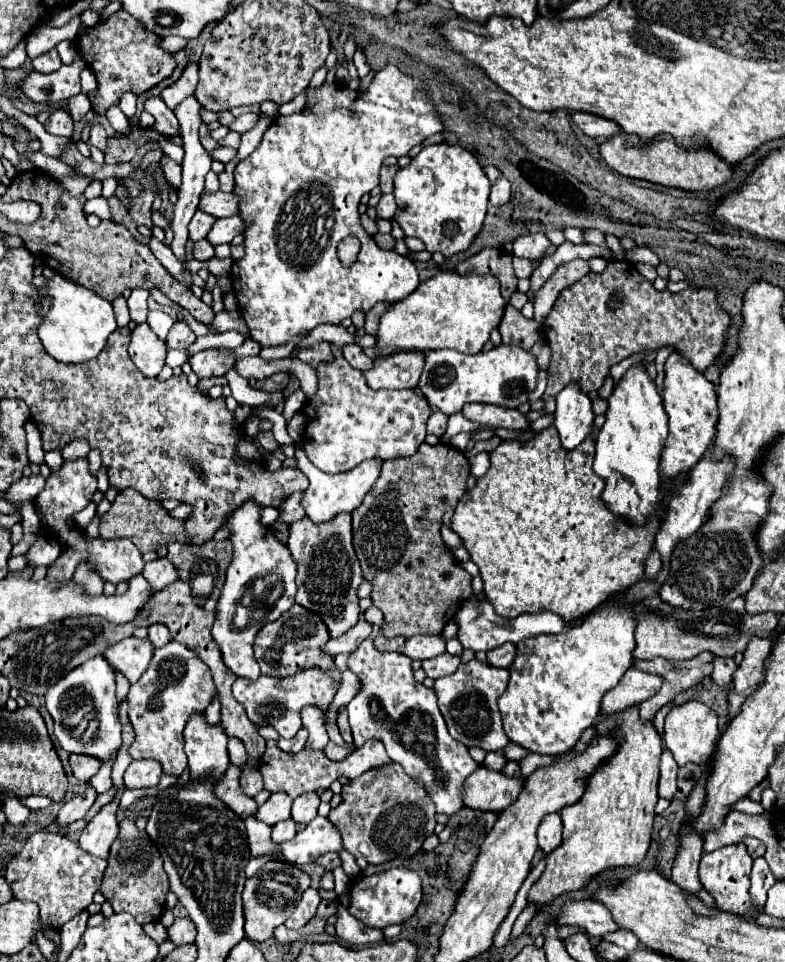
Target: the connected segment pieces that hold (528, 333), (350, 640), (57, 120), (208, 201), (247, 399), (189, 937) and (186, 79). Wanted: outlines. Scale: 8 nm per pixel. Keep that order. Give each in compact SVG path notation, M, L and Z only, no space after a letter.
M512 304L506 306L498 330L502 334L504 344L514 344L514 346L520 346L524 350L530 350L532 344L542 338L540 324L536 320L524 318L520 314L520 310L516 310Z
M360 620L360 622L358 622L352 630L348 630L344 636L334 638L334 640L328 640L320 650L322 650L324 654L330 654L332 658L336 658L338 654L350 654L350 652L354 652L354 650L360 646L360 642L362 642L364 638L368 638L370 630L372 630L372 626L370 626L366 620Z
M54 110L50 114L50 118L44 122L44 128L48 134L54 134L54 136L64 136L64 138L72 138L72 132L74 132L74 122L70 118L70 114L66 110Z
M206 192L200 198L198 210L212 214L214 218L224 218L224 216L234 216L236 214L236 196L234 194L224 194L224 192Z
M228 370L228 384L232 390L232 396L240 402L240 404L248 404L252 406L260 406L260 404L282 404L286 402L286 394L284 392L262 392L262 390L254 390L248 386L248 382L236 374L236 370Z
M176 918L174 924L168 928L168 938L180 946L180 944L192 944L196 938L196 926L192 926L190 918Z
M188 64L182 78L176 80L172 86L168 86L166 90L162 90L160 98L164 100L164 104L170 108L170 110L176 110L176 106L186 100L188 96L194 94L196 90L196 84L198 84L198 66L196 64Z

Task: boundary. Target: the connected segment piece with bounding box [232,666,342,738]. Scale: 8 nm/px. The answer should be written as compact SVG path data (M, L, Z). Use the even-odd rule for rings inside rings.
M308 668L290 678L272 678L260 676L258 680L238 678L232 686L234 698L244 706L246 716L256 726L272 726L282 738L294 738L296 732L302 728L300 710L306 706L316 706L324 714L324 722L328 722L328 710L334 702L334 694L340 688L342 672L334 668Z

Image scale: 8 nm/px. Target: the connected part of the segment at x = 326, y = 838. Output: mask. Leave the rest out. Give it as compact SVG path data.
M316 816L302 832L294 836L294 840L282 842L280 850L286 858L298 866L316 862L326 852L336 852L342 848L340 834L336 828L330 826L328 818Z

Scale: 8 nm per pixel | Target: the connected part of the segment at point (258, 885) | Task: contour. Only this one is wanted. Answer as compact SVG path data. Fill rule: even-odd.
M268 862L254 878L246 880L244 886L244 932L248 936L248 940L252 942L264 942L268 938L272 938L274 928L280 926L286 918L290 918L290 914L296 908L298 898L302 896L302 892L310 886L310 878L308 874L300 872L298 868L292 866L284 866L280 862Z

